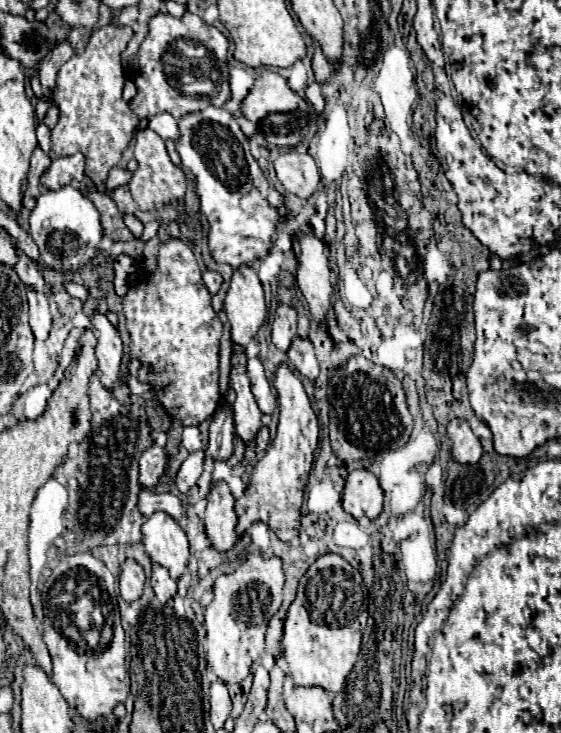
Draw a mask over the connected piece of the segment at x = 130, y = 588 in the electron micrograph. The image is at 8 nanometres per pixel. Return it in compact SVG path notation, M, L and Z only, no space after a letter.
M126 558L122 562L122 572L120 572L120 596L124 600L138 600L142 596L142 588L144 588L144 570L142 566L134 560L134 558Z

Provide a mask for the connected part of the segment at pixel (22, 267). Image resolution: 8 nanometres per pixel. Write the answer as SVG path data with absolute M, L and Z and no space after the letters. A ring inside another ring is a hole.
M16 252L20 258L18 258L18 264L14 266L14 270L16 270L16 274L20 276L20 280L26 284L26 286L30 286L30 288L36 288L36 290L40 290L40 292L46 292L46 282L44 282L44 278L42 278L42 274L40 274L40 270L36 268L36 264L24 254L24 252Z

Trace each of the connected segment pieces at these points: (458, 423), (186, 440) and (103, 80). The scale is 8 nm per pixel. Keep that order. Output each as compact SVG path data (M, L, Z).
M450 420L448 438L452 440L452 458L460 464L476 464L482 456L480 440L474 436L466 420Z
M186 426L186 428L184 428L182 446L184 446L188 452L196 452L196 450L202 450L202 448L204 448L198 426Z
M108 24L92 32L82 54L74 54L58 70L58 80L52 90L52 102L60 110L58 124L52 128L52 150L56 156L82 152L86 156L86 176L96 184L98 192L106 192L108 172L118 166L124 148L134 138L140 118L122 100L124 70L120 52L132 38L132 28Z

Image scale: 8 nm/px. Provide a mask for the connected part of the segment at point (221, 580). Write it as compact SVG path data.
M250 552L234 572L216 578L214 600L204 612L206 637L203 645L210 666L224 684L242 682L250 674L252 664L262 656L268 620L282 604L282 588L282 560L278 556L264 558L254 552Z

